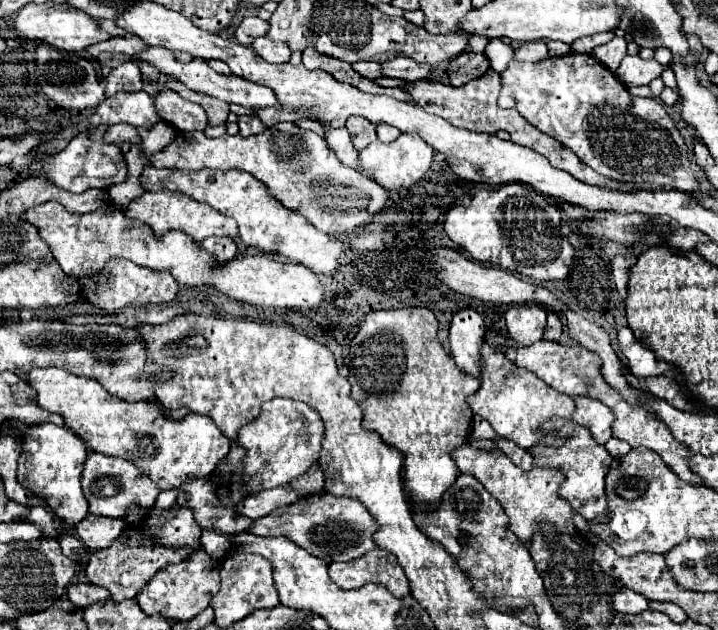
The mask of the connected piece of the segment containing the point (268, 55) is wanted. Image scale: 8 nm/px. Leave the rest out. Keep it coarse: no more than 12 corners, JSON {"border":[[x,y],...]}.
{"border":[[255,38],[251,48],[273,64],[289,62],[285,42]]}

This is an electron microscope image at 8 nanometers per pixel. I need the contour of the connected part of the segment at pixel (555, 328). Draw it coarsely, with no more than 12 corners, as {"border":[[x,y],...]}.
{"border":[[553,312],[547,314],[545,340],[559,340],[561,320]]}

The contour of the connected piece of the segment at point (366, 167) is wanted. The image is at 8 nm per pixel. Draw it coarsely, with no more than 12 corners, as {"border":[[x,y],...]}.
{"border":[[417,134],[373,142],[359,166],[399,192],[431,168],[433,148]]}

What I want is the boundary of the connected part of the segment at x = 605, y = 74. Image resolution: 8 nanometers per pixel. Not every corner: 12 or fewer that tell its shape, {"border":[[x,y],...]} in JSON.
{"border":[[591,54],[513,60],[501,108],[595,172],[697,192],[655,98]]}

